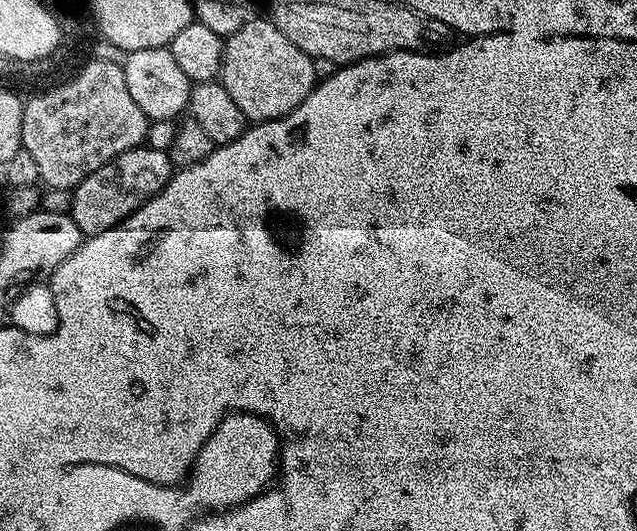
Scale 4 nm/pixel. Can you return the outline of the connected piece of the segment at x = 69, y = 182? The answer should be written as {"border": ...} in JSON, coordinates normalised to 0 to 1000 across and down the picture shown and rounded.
{"border":[[[192,124],[149,126],[152,128],[127,134],[113,154],[105,154],[100,162],[88,160],[72,177],[57,177],[41,186],[33,226],[35,281],[52,294],[69,352],[113,360],[121,347],[127,347],[127,339],[133,339],[133,331],[231,266],[234,224],[228,211],[221,211],[221,203],[215,203],[215,188],[203,181]]]}

